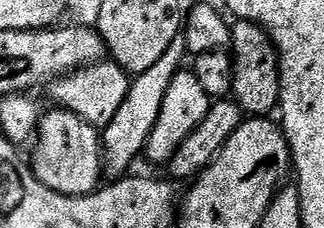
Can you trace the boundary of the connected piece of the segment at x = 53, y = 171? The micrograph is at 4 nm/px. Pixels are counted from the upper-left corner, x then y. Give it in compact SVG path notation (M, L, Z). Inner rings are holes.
M52 109L41 118L31 148L30 166L42 185L64 195L89 195L101 186L104 175L102 135L73 111Z

